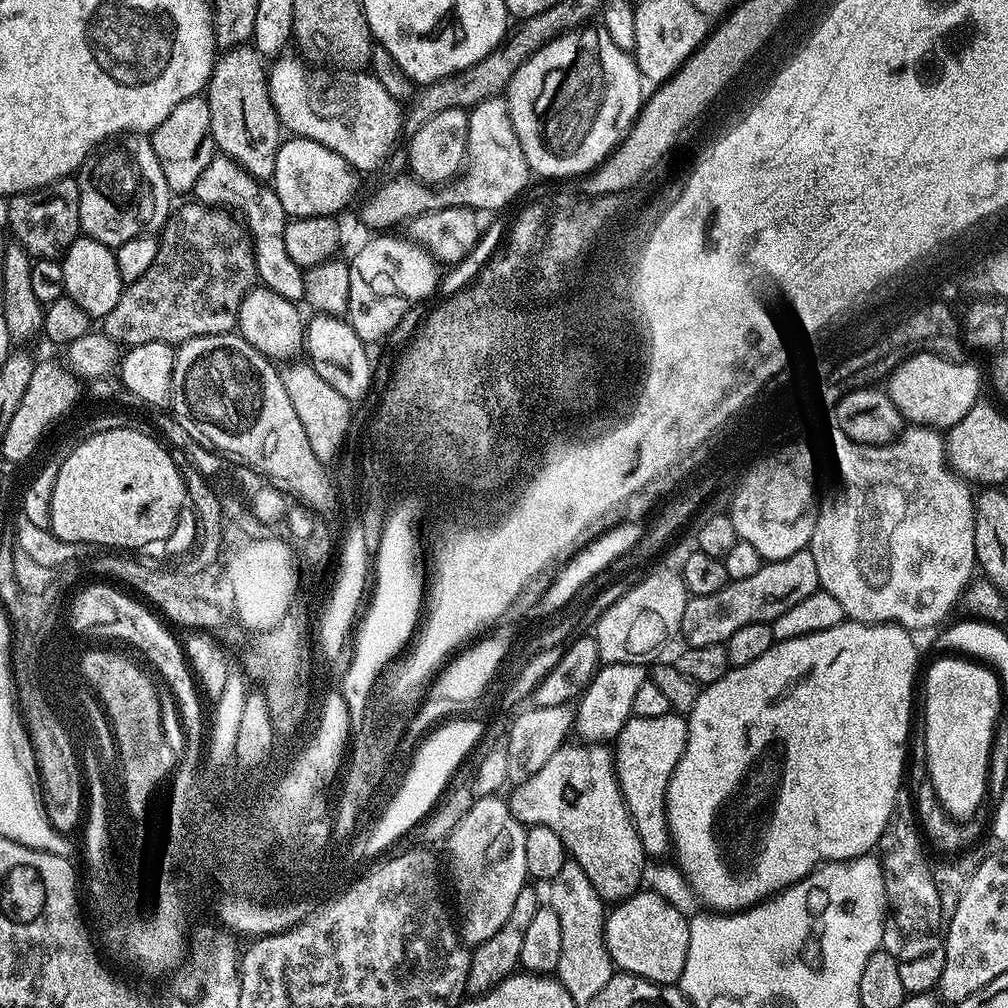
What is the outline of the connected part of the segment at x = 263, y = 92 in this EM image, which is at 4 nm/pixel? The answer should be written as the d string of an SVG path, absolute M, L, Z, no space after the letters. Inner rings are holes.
M255 47L229 49L215 61L208 80L206 99L210 106L210 130L217 149L253 179L271 181L276 155L282 143L282 129L268 101L266 64Z

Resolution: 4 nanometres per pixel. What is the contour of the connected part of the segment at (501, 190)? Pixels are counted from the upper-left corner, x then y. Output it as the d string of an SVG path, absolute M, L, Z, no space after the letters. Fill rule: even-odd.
M499 94L475 104L468 112L466 167L455 181L456 186L445 194L443 203L448 206L463 205L471 210L481 208L484 212L496 214L527 186L528 176L530 169L526 154L522 154L518 134L514 134L507 99Z

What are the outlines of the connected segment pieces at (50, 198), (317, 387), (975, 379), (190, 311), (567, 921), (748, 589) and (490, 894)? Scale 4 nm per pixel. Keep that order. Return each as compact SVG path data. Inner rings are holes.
M75 175L63 176L32 192L20 192L8 204L8 224L15 243L21 244L28 255L37 260L55 260L81 235L78 214L78 182Z
M296 362L285 363L285 368L280 372L282 382L286 386L286 394L290 394L290 403L294 405L294 411L298 413L298 419L306 430L306 438L310 438L314 454L318 454L318 458L325 462L335 461L349 439L350 429L354 424L353 405L346 398L342 398L342 394L334 390L334 386L330 386L324 378L319 377L311 364L292 363Z
M920 352L904 360L887 377L886 391L901 415L916 426L948 430L981 399L980 372L972 364L935 352Z
M199 202L191 203L179 205L169 215L159 233L160 249L150 270L127 285L118 306L103 316L102 332L117 346L142 342L179 346L185 340L236 328L242 298L258 280L254 253L241 229L224 217L227 215Z
M575 862L564 864L558 878L550 881L550 888L550 906L562 922L562 958L555 975L577 1006L587 1006L594 1002L594 998L598 998L598 992L602 986L606 986L606 982L610 982L614 974L614 965L604 941L606 904L601 900L598 890L594 890L582 866Z
M810 550L790 554L790 558L785 560L769 560L761 563L758 574L731 581L725 588L718 590L718 594L691 597L682 616L680 636L689 648L724 644L734 630L776 620L778 614L786 614L790 606L802 602L802 598L810 598L810 594L818 591L821 591L818 565L814 563L814 554Z
M492 795L475 799L446 842L452 870L458 878L456 892L463 905L460 930L470 944L492 938L502 928L528 882L527 827L513 814L511 805L501 798Z

